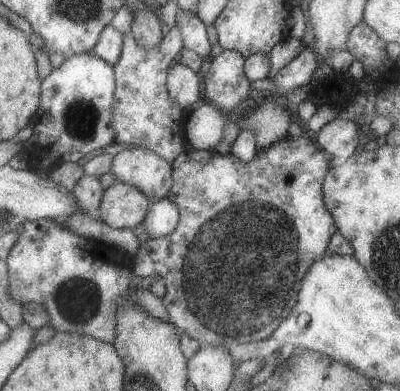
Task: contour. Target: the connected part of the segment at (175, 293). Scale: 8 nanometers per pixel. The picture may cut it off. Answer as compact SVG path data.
M305 134L293 140L291 135L287 135L268 149L261 150L249 162L243 162L237 157L227 153L220 154L217 150L207 149L197 150L191 146L187 148L172 162L173 184L168 192L167 198L179 207L180 221L177 228L164 237L149 238L146 243L140 244L140 249L135 256L134 272L137 276L145 278L151 274L159 275L163 278L166 293L162 297L163 306L169 313L170 322L173 323L181 333L187 334L197 340L202 348L211 346L229 346L231 343L245 344L257 341L265 341L275 332L275 329L285 320L293 310L298 301L298 292L302 287L303 279L308 273L313 262L321 260L328 254L328 246L331 237L338 228L335 219L325 206L322 186L325 175L328 171L327 154L319 150L315 142Z

